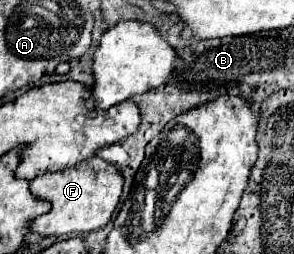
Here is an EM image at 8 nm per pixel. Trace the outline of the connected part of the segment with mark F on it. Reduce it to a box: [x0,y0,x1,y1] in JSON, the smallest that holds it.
[28,156,124,236]

